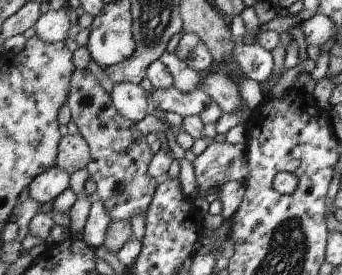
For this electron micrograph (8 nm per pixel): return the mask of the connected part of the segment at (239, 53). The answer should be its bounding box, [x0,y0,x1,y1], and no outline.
[233,41,273,82]

